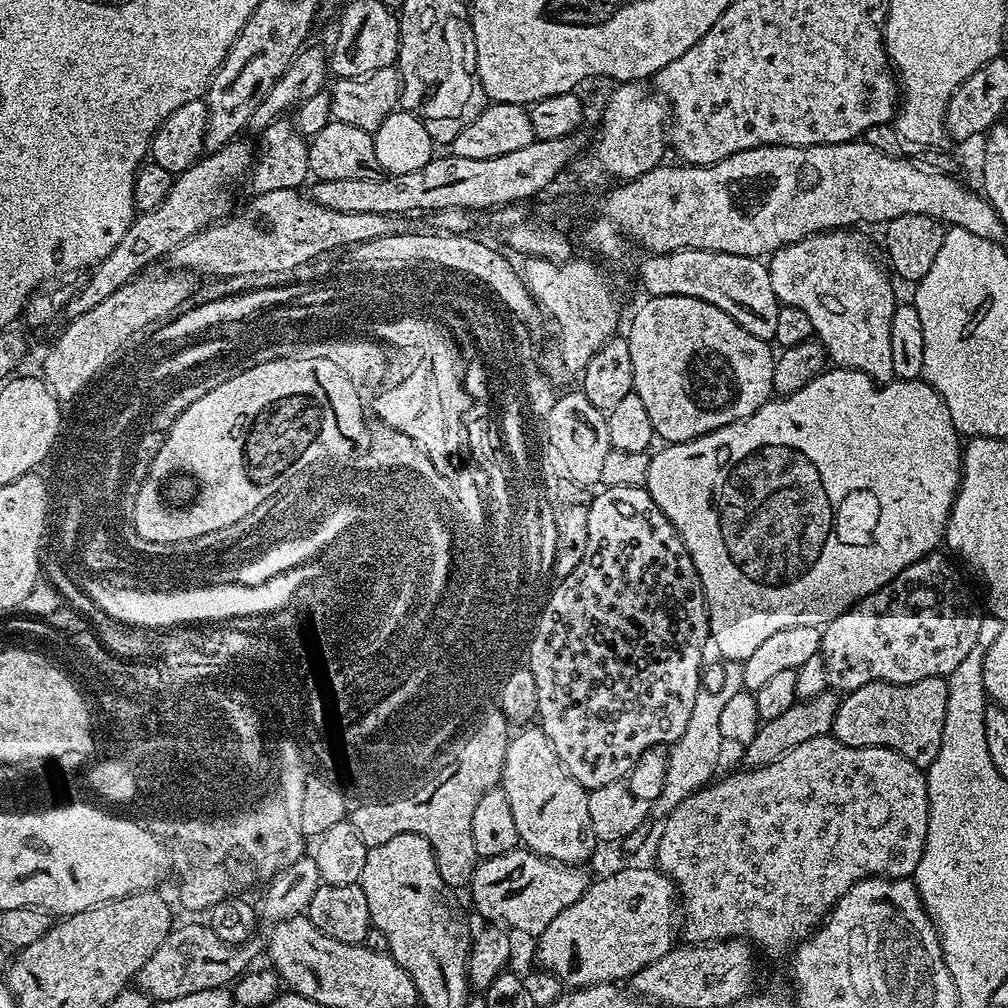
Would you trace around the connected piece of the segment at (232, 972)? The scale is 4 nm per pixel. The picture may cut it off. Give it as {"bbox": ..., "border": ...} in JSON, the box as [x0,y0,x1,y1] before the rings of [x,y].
{"bbox":[135,924,266,1001],"border":[[[186,924],[171,930],[158,950],[136,975],[135,985],[155,1001],[174,1001],[201,990],[223,988],[244,974],[266,948],[265,939],[258,934],[238,945],[223,942],[209,925]]]}

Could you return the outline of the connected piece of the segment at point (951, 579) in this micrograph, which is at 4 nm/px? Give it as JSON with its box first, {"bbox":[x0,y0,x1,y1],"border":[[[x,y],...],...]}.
{"bbox":[819,551,981,694],"border":[[[939,551],[930,552],[918,562],[906,566],[906,570],[886,582],[886,586],[874,590],[874,594],[862,598],[855,606],[823,625],[819,655],[824,658],[829,685],[837,693],[847,694],[858,690],[858,686],[879,680],[891,684],[909,684],[922,678],[947,678],[954,670],[958,670],[966,654],[974,650],[978,642],[981,605],[980,608],[976,605],[971,590],[956,573],[957,565],[947,555],[940,555]]]}

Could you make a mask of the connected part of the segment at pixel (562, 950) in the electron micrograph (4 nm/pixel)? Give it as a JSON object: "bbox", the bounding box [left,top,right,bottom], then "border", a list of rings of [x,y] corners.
{"bbox":[536,866,678,989],"border":[[[649,866],[649,868],[624,868],[621,872],[612,872],[609,876],[604,876],[601,880],[593,879],[589,883],[587,890],[582,894],[582,898],[578,902],[574,902],[570,906],[566,906],[566,910],[562,910],[558,914],[558,918],[554,918],[554,922],[550,922],[550,926],[546,926],[546,930],[541,932],[536,944],[536,960],[541,969],[545,972],[553,972],[555,976],[563,979],[565,985],[571,986],[573,989],[587,988],[589,984],[610,984],[613,982],[627,981],[634,974],[638,974],[638,970],[642,970],[642,966],[650,966],[650,962],[658,962],[658,958],[662,958],[674,947],[672,940],[672,927],[678,924],[678,889],[672,883],[669,876],[665,876],[659,868]]]}

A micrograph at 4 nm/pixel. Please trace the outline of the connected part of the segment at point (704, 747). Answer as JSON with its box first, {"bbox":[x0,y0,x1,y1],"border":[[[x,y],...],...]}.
{"bbox":[650,698,726,822],"border":[[[720,698],[697,699],[696,713],[690,718],[682,738],[678,738],[675,744],[667,749],[666,780],[661,794],[653,803],[650,815],[653,821],[655,819],[656,822],[663,821],[664,817],[669,816],[686,798],[690,798],[690,794],[705,787],[717,775],[715,772],[720,764],[720,747],[725,747],[726,744],[722,731],[719,730],[721,721],[719,712],[723,704],[724,700]]]}

